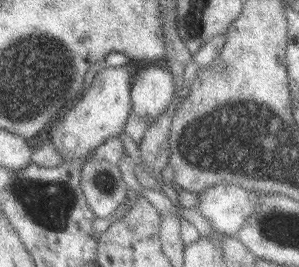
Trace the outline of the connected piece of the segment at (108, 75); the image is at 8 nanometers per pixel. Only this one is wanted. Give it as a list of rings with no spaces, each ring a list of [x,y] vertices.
[[[126,61],[116,67],[103,65],[90,82],[88,91],[81,94],[72,107],[64,109],[58,120],[51,124],[48,136],[62,162],[75,159],[85,161],[98,145],[123,132],[126,118],[131,112],[129,89],[133,80],[132,70],[133,65]]]

